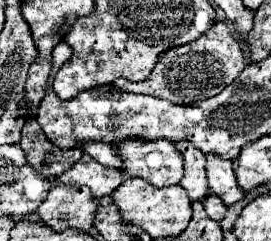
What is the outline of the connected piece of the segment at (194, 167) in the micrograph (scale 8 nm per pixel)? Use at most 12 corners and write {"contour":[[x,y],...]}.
{"contour":[[189,141],[177,145],[185,161],[181,185],[193,203],[211,193],[205,155]]}

